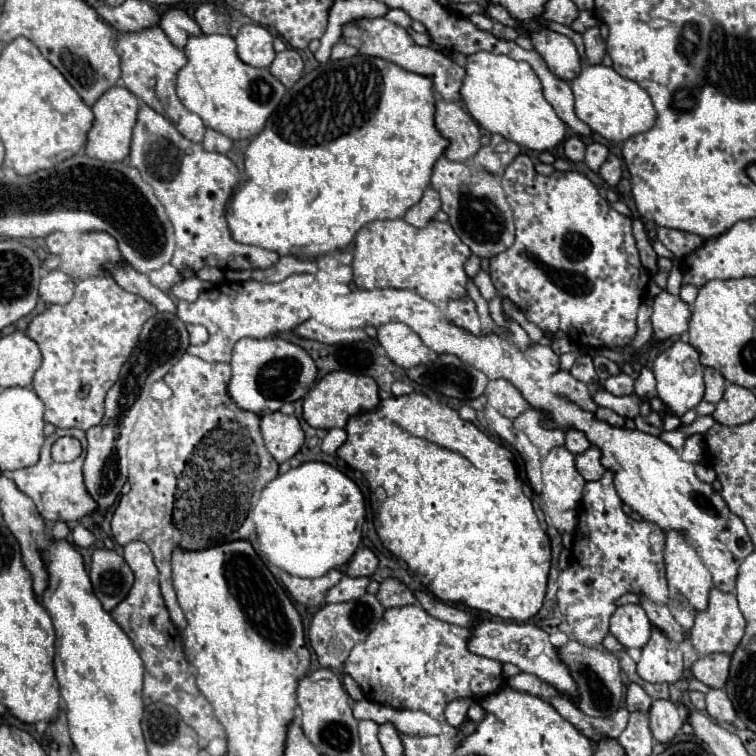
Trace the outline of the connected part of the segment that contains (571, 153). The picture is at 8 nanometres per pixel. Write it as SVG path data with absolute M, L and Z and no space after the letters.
M570 136L566 138L564 142L564 154L568 160L572 162L582 162L584 160L584 150L586 150L586 144L580 136Z

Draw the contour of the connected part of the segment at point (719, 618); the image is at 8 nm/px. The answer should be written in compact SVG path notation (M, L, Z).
M712 588L708 608L696 614L690 640L702 656L714 652L732 654L744 636L744 628L746 620L738 608L736 596Z

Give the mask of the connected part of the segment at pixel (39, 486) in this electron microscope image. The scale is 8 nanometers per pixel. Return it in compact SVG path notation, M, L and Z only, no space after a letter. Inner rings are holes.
M58 428L52 436L46 438L44 446L42 446L42 454L40 454L40 462L32 468L22 468L22 470L14 470L12 472L12 480L14 484L34 500L40 516L44 520L50 520L50 522L56 522L56 520L62 520L62 522L78 522L82 516L90 514L94 510L96 504L92 504L92 498L88 496L88 492L84 492L84 482L82 482L82 462L84 462L84 450L82 454L68 462L68 464L60 464L60 462L54 462L52 456L50 456L50 448L52 444L62 438L62 436L74 436L82 442L82 446L86 448L86 434L82 430L62 430Z

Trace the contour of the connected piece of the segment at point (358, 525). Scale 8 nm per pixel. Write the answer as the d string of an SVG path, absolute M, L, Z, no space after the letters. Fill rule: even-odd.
M304 462L276 476L262 490L256 508L238 532L242 538L236 540L247 537L266 567L284 586L284 572L300 578L318 578L346 564L360 546L365 513L364 496L346 474L324 462Z

